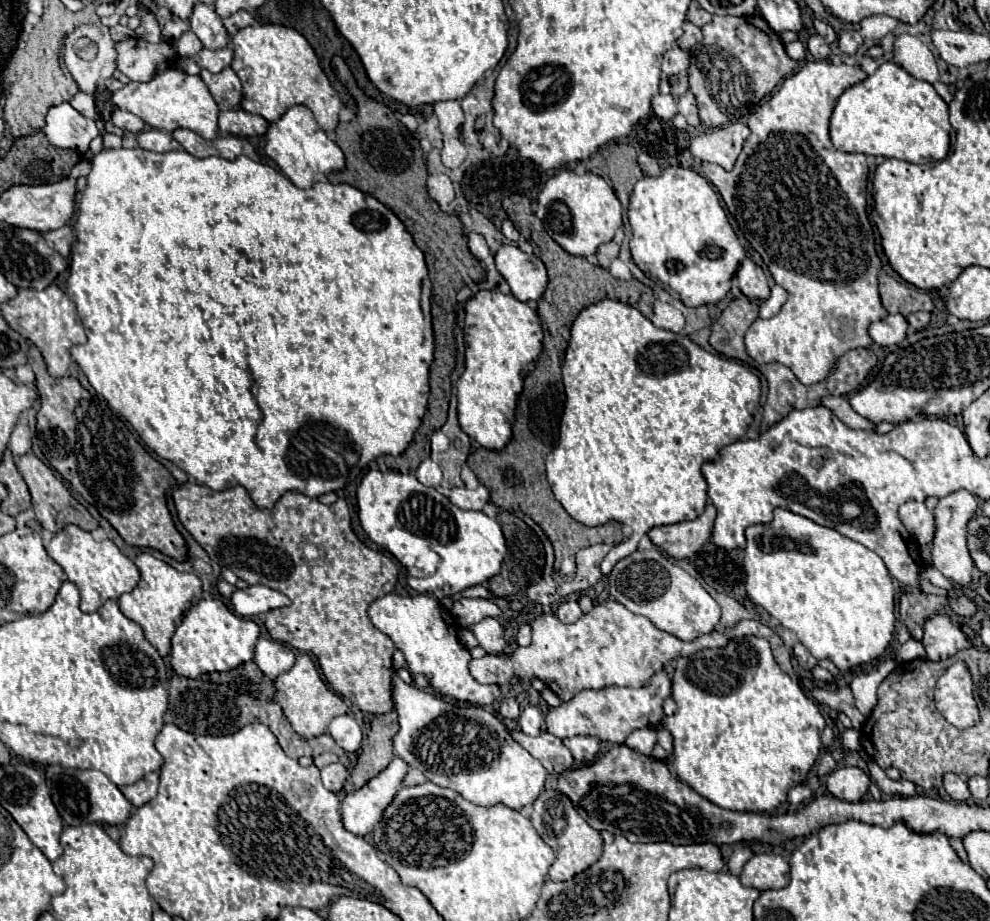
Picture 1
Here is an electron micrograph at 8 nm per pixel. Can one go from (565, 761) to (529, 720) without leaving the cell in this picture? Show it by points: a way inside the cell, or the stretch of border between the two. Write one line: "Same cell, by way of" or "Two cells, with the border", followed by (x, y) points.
Two cells, with the border (519, 729), (524, 734), (533, 737), (539, 736), (544, 730)

